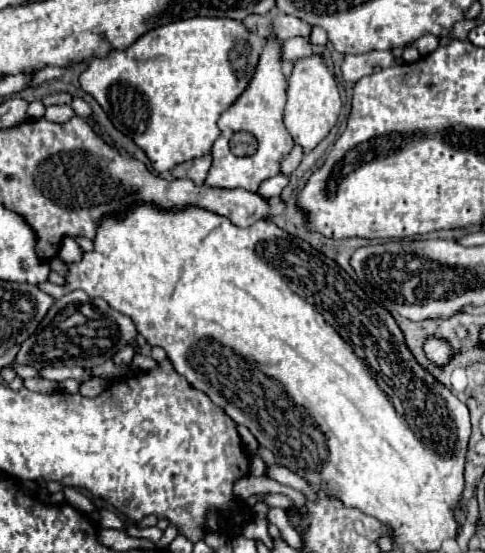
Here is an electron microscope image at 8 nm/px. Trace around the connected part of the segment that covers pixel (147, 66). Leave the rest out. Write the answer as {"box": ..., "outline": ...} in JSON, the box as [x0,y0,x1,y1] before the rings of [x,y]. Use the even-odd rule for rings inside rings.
{"box":[79,17,259,173],"outline":[[[193,17],[175,21],[145,33],[125,51],[111,51],[103,59],[91,59],[87,71],[81,73],[79,83],[85,93],[93,95],[111,123],[145,151],[153,169],[165,173],[183,161],[203,157],[211,151],[219,137],[219,115],[239,99],[239,93],[247,89],[255,73],[259,53],[253,49],[249,37],[249,29],[233,19]]]}

